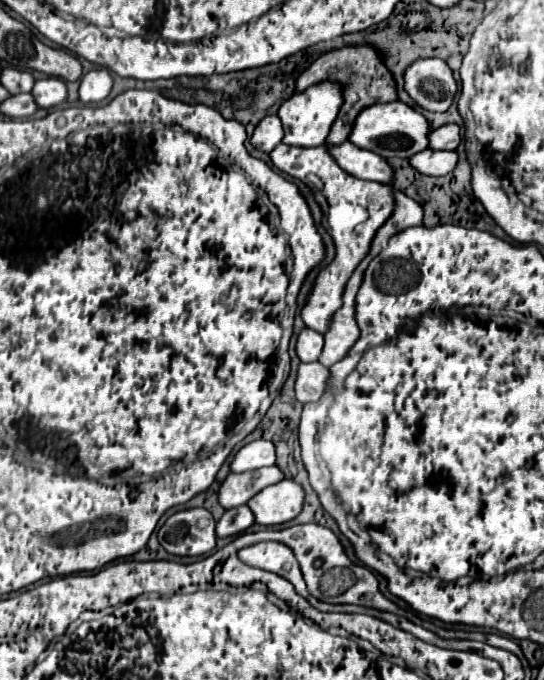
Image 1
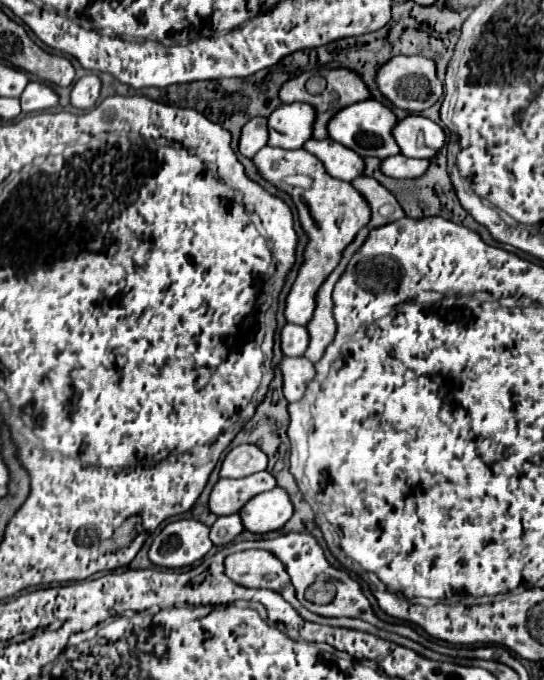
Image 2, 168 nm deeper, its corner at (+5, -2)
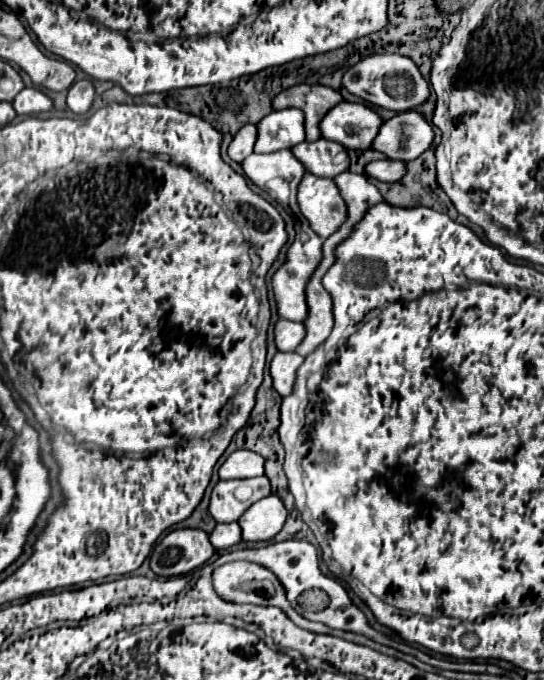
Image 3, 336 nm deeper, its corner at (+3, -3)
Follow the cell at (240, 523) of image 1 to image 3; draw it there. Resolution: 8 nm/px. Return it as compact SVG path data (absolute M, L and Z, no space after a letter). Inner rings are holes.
M219 523L213 529L213 533L209 535L209 541L211 541L211 545L217 551L225 551L225 549L237 545L241 541L241 527L239 527L239 523L227 523L227 525Z

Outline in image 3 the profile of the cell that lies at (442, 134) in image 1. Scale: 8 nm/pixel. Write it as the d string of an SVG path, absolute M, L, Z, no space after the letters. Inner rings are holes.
M403 111L385 121L375 137L373 151L395 161L411 161L429 149L433 129L417 111Z

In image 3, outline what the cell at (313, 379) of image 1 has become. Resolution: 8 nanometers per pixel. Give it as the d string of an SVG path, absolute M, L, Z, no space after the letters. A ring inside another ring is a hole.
M277 351L277 355L271 361L271 377L273 377L273 389L285 397L293 391L293 383L295 383L295 373L297 367L303 363L303 357L297 353L281 353Z

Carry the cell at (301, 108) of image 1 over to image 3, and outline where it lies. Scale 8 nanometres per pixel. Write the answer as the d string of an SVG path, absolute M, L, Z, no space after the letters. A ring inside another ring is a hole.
M299 109L273 111L257 123L255 153L275 153L281 149L291 149L305 141L303 113Z

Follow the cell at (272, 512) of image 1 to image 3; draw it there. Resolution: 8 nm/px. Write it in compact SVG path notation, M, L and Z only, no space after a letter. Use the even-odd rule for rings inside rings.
M267 495L243 513L239 525L243 531L243 541L269 541L273 539L287 519L287 509L277 495Z

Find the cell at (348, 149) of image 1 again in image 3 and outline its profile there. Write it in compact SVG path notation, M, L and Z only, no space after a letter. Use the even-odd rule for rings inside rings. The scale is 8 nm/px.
M317 139L313 143L299 143L291 153L303 163L305 171L317 177L335 177L349 169L349 155L343 145L327 139Z

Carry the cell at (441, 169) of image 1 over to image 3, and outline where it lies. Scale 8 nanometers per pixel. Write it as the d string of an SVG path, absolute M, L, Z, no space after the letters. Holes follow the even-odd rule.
M379 159L379 161L371 161L369 165L365 165L365 175L373 177L377 181L399 181L399 177L403 177L403 161L391 161L391 159Z

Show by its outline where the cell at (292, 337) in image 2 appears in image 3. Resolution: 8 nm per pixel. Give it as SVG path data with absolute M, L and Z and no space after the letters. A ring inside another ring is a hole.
M279 319L275 323L275 345L279 351L295 351L295 345L303 341L305 327L303 323Z

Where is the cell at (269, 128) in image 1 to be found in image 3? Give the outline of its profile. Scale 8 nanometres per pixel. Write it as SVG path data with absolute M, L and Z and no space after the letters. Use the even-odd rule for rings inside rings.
M245 125L239 129L239 133L233 137L229 149L227 149L227 155L241 163L247 155L253 153L253 145L255 145L255 139L257 139L257 127L255 125Z

